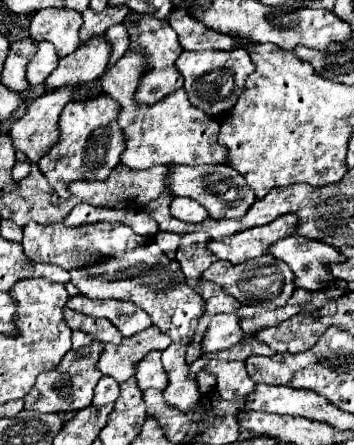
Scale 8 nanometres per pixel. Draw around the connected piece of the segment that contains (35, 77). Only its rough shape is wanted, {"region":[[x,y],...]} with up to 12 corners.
{"region":[[37,42],[27,80],[43,84],[59,62],[53,44]]}

